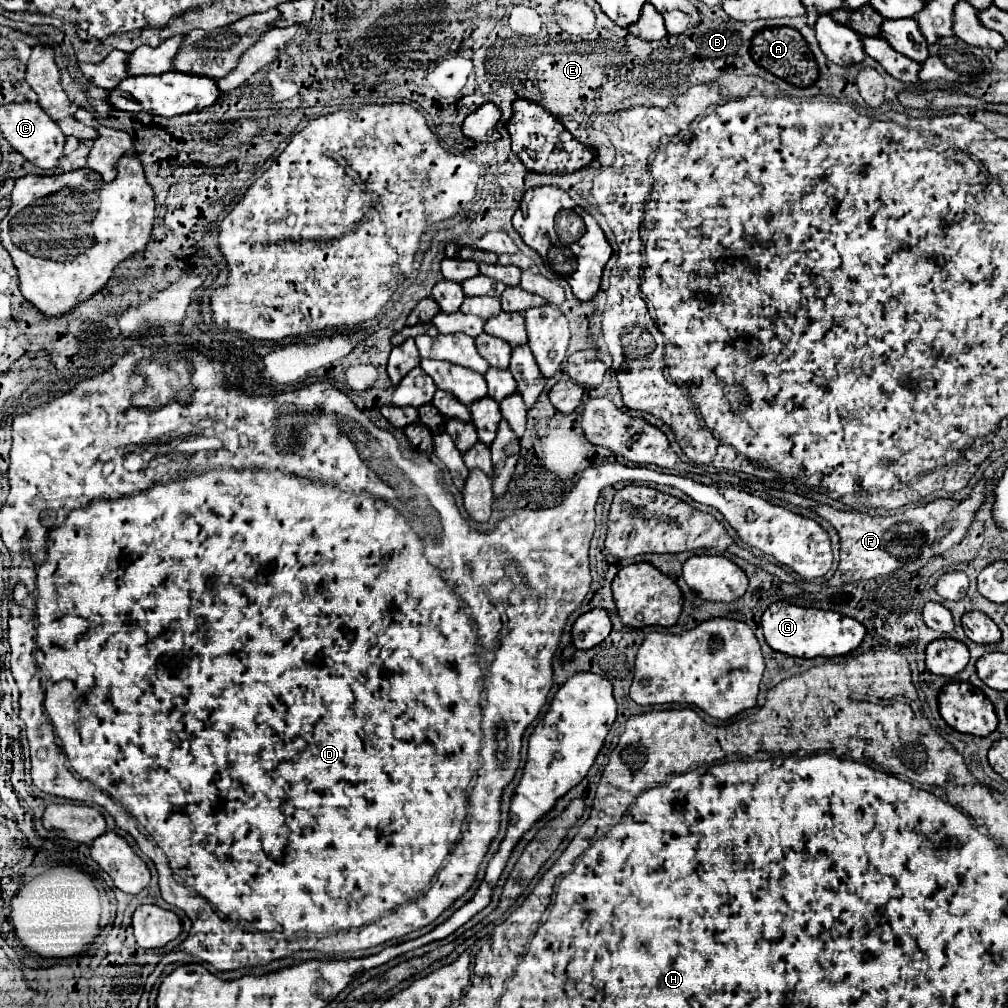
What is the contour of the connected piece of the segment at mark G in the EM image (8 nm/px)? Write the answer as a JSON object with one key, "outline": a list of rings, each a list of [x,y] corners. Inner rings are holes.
{"outline":[[[775,602],[763,614],[763,632],[767,644],[781,654],[797,658],[815,658],[815,656],[845,656],[855,650],[865,638],[865,626],[849,616],[837,614],[833,610],[819,608],[799,608],[789,602]]]}

